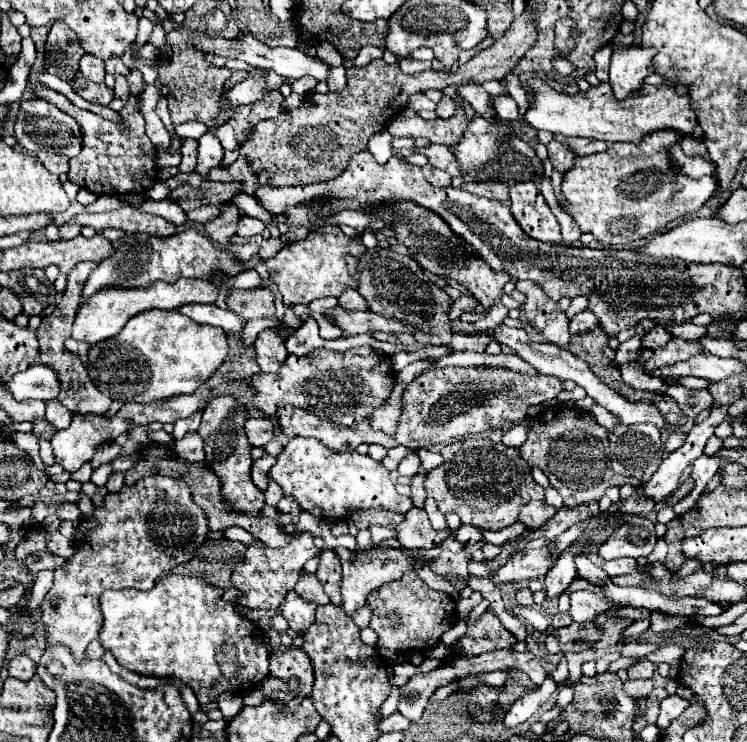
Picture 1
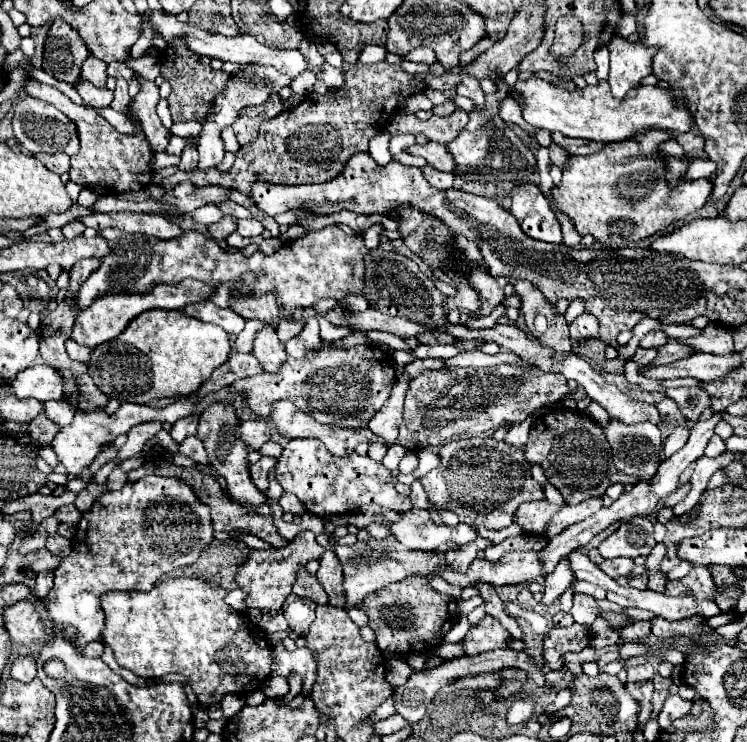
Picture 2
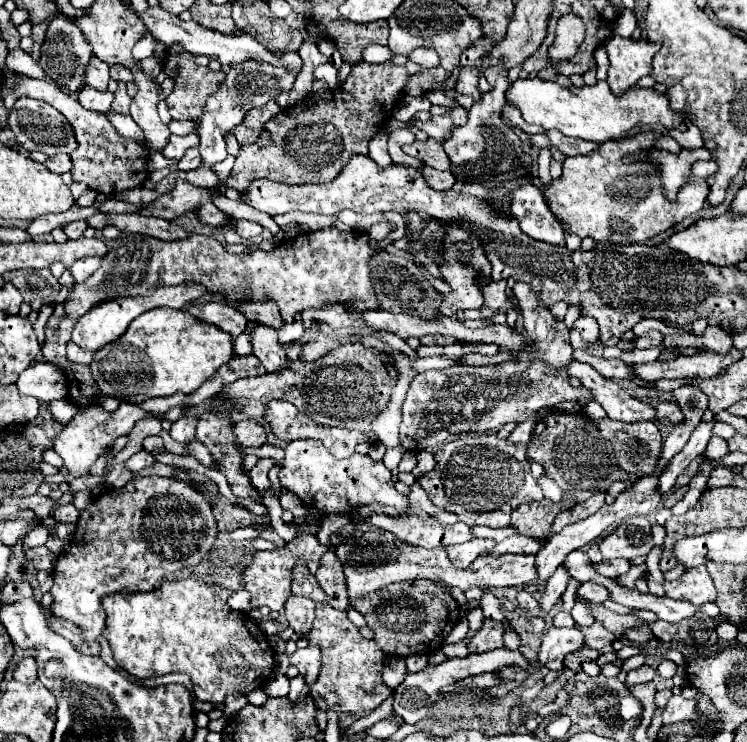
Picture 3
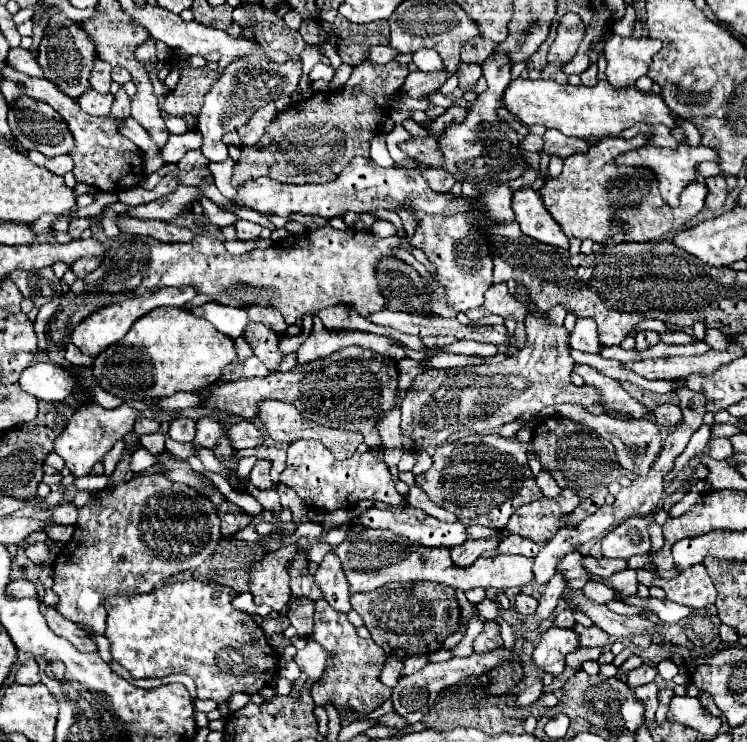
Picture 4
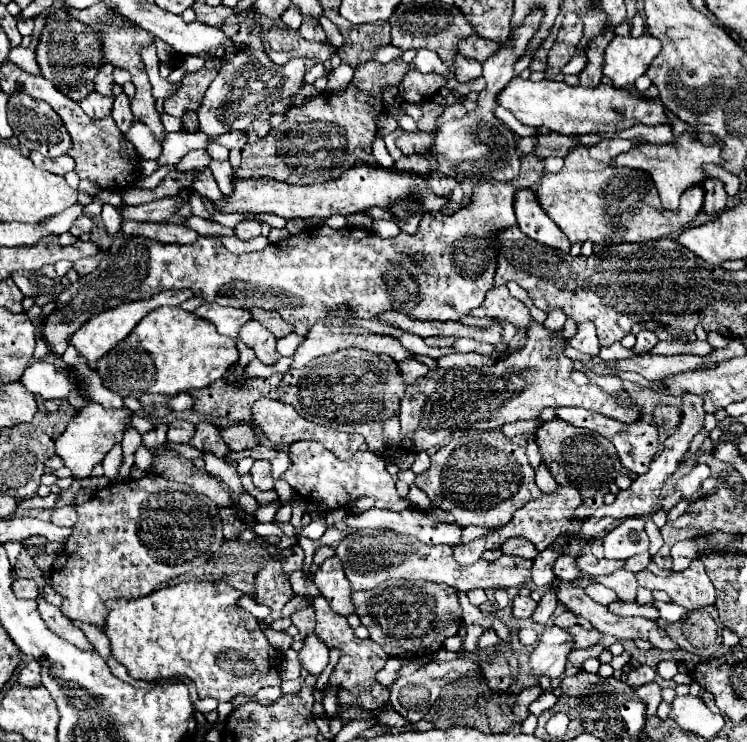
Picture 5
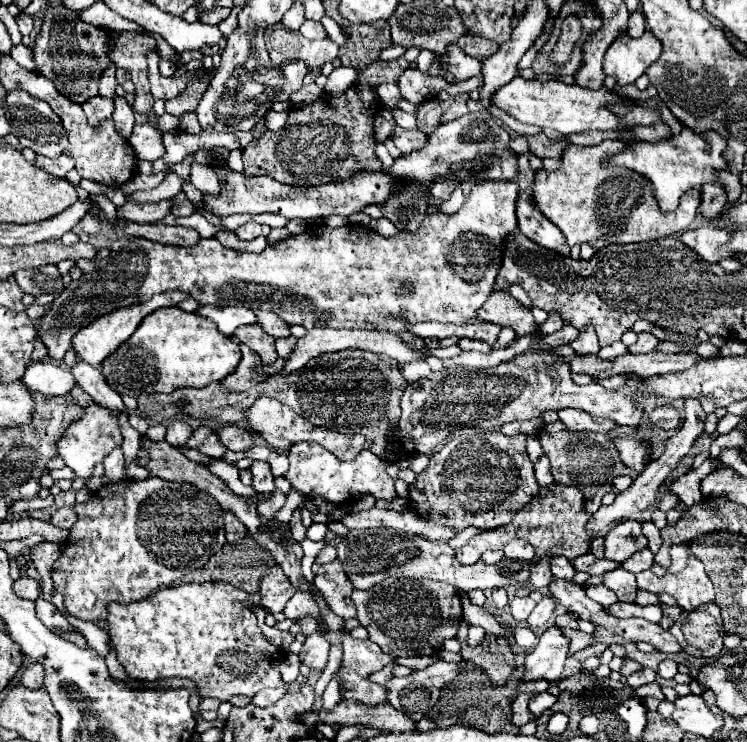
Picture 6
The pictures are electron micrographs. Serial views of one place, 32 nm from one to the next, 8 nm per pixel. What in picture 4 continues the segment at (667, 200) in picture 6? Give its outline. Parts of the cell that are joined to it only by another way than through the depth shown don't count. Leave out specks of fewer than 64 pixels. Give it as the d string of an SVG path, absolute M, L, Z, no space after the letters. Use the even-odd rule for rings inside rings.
M682 140L676 150L656 148L656 146L652 146L652 144L646 144L646 146L638 148L638 150L632 150L632 152L622 154L620 160L618 160L618 164L652 168L652 172L654 172L654 176L656 176L656 182L658 182L658 188L660 188L660 194L662 194L662 200L664 200L668 206L676 206L680 192L682 192L690 182L696 182L696 178L698 178L696 166L698 166L700 162L704 162L704 160L718 162L718 152L716 152L714 148L708 148L708 146L690 146L686 140Z

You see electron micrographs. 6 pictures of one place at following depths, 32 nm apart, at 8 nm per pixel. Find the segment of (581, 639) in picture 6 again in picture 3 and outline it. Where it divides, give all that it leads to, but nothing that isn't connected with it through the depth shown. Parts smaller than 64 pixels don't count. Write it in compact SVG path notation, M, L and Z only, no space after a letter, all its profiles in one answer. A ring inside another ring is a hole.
M594 622L590 628L582 628L582 626L578 626L578 628L580 628L580 632L584 632L584 646L588 646L588 648L602 650L614 642L614 636L610 632L606 632L600 626L600 622Z

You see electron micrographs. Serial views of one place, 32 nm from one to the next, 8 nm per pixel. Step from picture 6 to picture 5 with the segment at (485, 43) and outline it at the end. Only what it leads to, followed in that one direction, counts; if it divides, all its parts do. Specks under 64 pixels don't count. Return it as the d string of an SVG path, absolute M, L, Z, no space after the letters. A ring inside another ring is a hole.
M468 36L468 40L460 40L460 48L458 48L464 56L474 58L478 62L484 62L488 56L494 54L496 50L496 42L492 40L484 40L478 36Z

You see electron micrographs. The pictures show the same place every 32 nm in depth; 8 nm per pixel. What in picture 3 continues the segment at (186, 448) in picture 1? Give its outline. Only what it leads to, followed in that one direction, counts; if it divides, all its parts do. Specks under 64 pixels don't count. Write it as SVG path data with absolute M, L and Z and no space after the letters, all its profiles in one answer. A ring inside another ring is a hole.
M192 440L192 442L188 442L186 444L186 448L188 448L188 454L192 454L192 456L196 456L206 468L218 468L218 462L212 458L212 454L208 452L208 448L204 446L204 444L200 444L200 442L196 442L196 440Z

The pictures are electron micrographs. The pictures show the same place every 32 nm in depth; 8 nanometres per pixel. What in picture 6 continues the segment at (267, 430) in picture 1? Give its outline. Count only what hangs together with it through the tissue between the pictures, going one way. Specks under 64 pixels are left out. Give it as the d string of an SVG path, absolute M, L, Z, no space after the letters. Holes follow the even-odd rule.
M228 424L228 426L220 426L214 430L216 436L220 438L220 442L228 448L228 450L248 450L254 446L254 436L240 426Z

